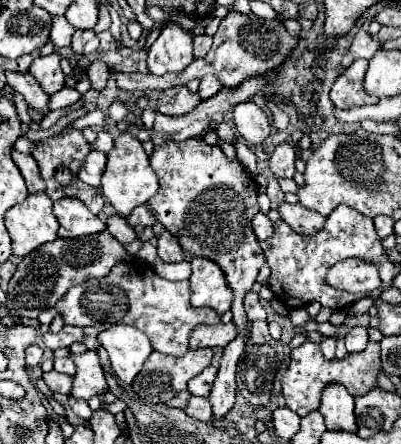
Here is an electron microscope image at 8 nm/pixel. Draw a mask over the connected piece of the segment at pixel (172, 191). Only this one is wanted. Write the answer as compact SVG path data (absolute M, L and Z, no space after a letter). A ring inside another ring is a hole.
M196 139L184 143L164 143L156 147L150 157L150 166L158 178L159 190L157 195L147 202L148 207L156 213L158 221L166 227L166 231L170 231L174 237L186 239L186 245L180 245L184 251L218 263L226 275L230 289L234 291L232 323L236 325L238 335L232 343L224 347L220 369L214 379L212 393L208 397L214 407L214 419L224 419L224 415L234 405L234 371L238 357L244 351L248 331L244 297L248 291L252 291L258 271L266 263L266 255L260 249L260 243L252 229L252 217L258 213L258 187L252 175L242 167L238 159L230 161L218 147L198 143Z

